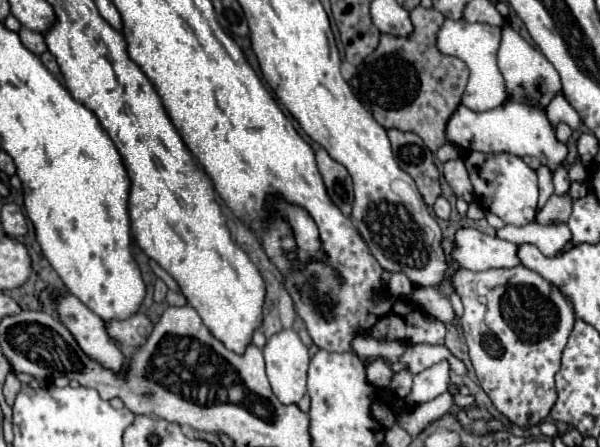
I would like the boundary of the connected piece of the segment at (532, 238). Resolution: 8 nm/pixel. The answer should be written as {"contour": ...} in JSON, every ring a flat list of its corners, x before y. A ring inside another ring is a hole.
{"contour":[[532,222,526,226,504,226,502,230,498,230,498,238,508,240,512,244,536,244,544,256,552,258,570,240,570,230,566,224,542,226,538,222]]}

